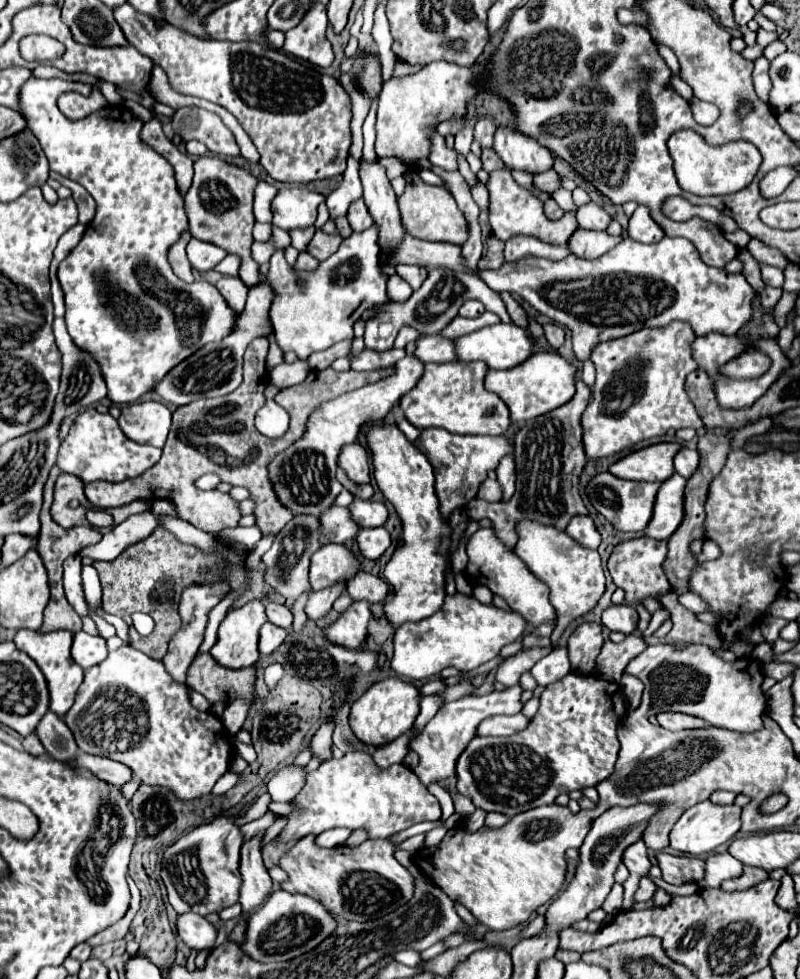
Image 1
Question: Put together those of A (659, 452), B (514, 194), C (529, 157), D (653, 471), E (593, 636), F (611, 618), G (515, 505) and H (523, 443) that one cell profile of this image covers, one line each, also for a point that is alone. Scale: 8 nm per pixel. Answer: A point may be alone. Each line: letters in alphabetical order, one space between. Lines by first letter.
A D
B
C
E
F
G H

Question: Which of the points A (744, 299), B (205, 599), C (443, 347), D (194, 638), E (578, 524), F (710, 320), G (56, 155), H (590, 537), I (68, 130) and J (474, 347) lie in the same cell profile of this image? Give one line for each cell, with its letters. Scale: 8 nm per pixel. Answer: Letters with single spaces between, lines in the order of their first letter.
A F
B D
C
E H
G I
J

